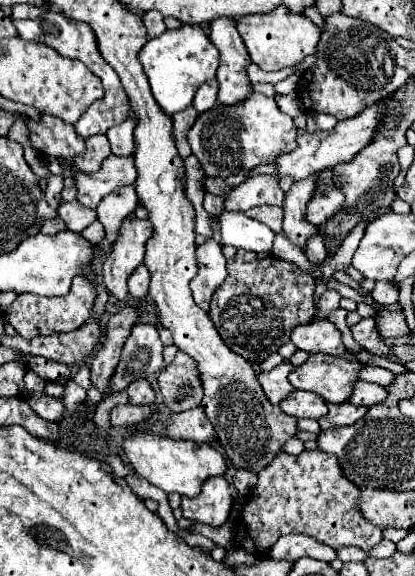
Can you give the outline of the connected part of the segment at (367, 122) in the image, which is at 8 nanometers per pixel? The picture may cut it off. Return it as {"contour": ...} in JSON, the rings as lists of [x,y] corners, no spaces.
{"contour":[[[377,102],[377,106],[371,106],[369,110],[365,110],[365,114],[359,114],[357,118],[347,118],[345,122],[337,122],[337,126],[331,132],[315,132],[315,134],[297,136],[297,148],[289,154],[281,154],[275,158],[277,180],[281,180],[283,176],[291,176],[297,182],[323,168],[333,168],[339,162],[349,162],[359,150],[363,150],[371,142],[377,130],[381,112],[383,112],[383,106],[381,102]]]}

